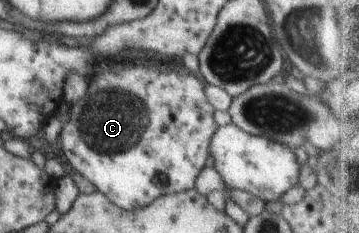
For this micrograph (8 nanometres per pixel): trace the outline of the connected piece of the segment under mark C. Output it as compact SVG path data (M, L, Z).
M164 60L160 63L160 67L156 65L137 65L130 64L126 67L114 67L114 69L108 69L108 67L102 67L87 80L88 91L86 91L86 97L78 103L70 104L70 110L68 113L69 120L62 125L60 132L60 141L62 141L62 153L66 156L70 165L76 169L76 171L83 175L90 183L94 184L97 191L103 193L108 199L115 203L118 207L125 209L126 211L138 211L147 205L150 205L157 197L162 197L168 194L179 194L185 191L190 191L196 185L196 179L204 166L206 165L206 159L208 159L210 141L212 141L212 135L216 131L217 125L214 122L212 115L215 109L208 103L205 91L208 89L206 82L199 74L190 72L182 61L168 61Z

